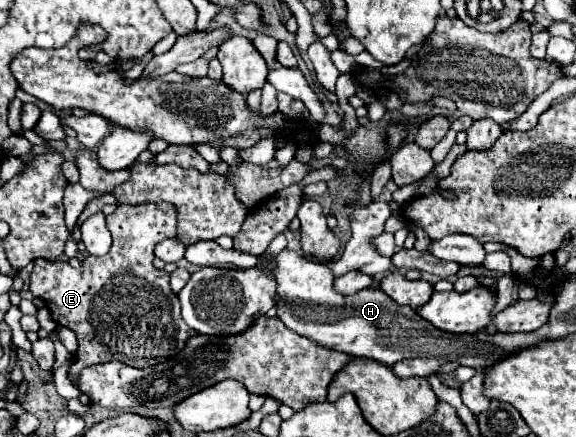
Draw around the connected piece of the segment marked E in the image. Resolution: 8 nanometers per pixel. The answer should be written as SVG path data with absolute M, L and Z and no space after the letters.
M163 201L163 203L145 203L145 205L117 205L115 213L107 215L107 229L109 229L111 235L113 235L113 245L111 245L111 249L109 249L107 255L103 255L103 257L87 257L87 259L81 263L81 267L71 267L69 261L45 261L45 259L37 259L37 261L35 261L35 269L33 269L33 273L31 273L31 293L33 293L33 297L39 297L39 299L45 301L45 305L47 305L47 309L51 311L51 317L53 317L53 321L55 321L57 325L67 327L67 329L71 329L71 331L77 335L79 349L77 349L77 359L75 359L75 363L73 363L73 367L71 367L71 371L69 371L71 379L75 379L81 369L85 369L85 367L89 367L89 365L95 365L95 363L123 361L123 363L127 363L127 365L131 365L131 367L143 367L143 365L163 363L163 361L167 361L167 359L173 359L173 357L185 347L187 339L195 335L195 331L191 331L191 327L187 327L187 323L185 323L183 317L181 317L181 303L179 303L177 295L171 291L171 287L169 287L169 273L159 271L159 269L153 267L153 259L155 259L153 247L155 247L157 243L161 243L163 239L175 237L175 223L177 223L177 221L175 221L175 207L173 207L171 203L165 203L165 201Z

